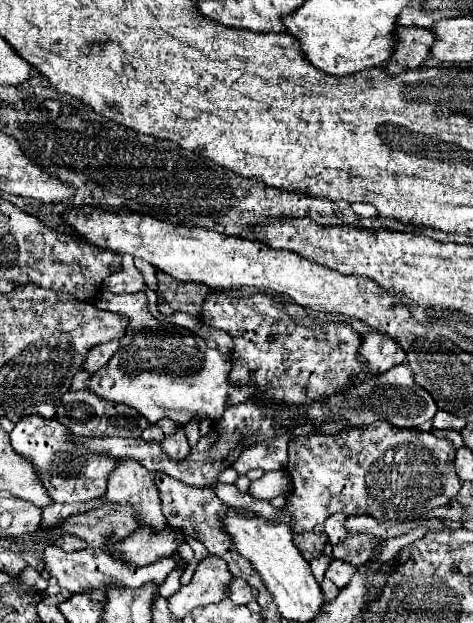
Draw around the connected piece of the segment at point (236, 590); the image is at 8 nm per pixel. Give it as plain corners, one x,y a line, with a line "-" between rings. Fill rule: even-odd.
235,578
231,584
229,584
229,598
235,602
235,604
247,604
249,600
253,600
253,588
243,582
241,578

